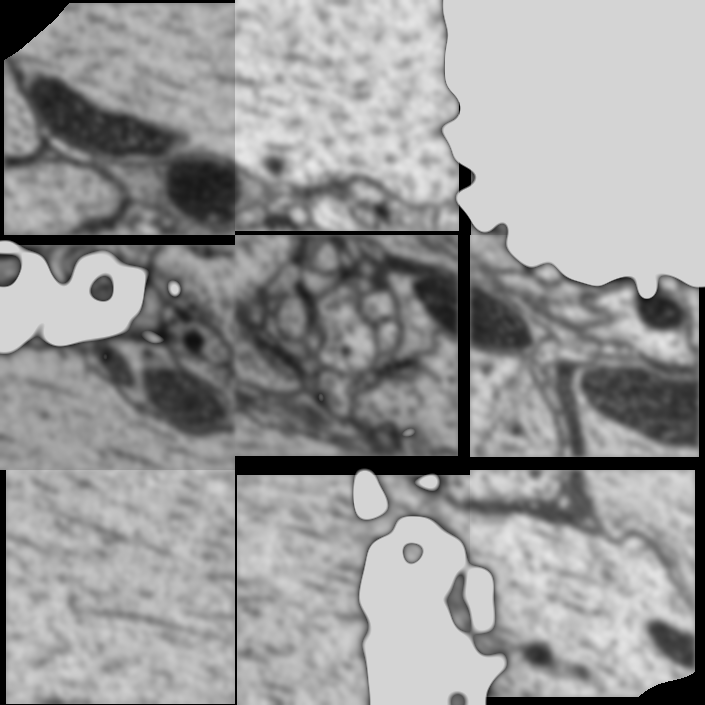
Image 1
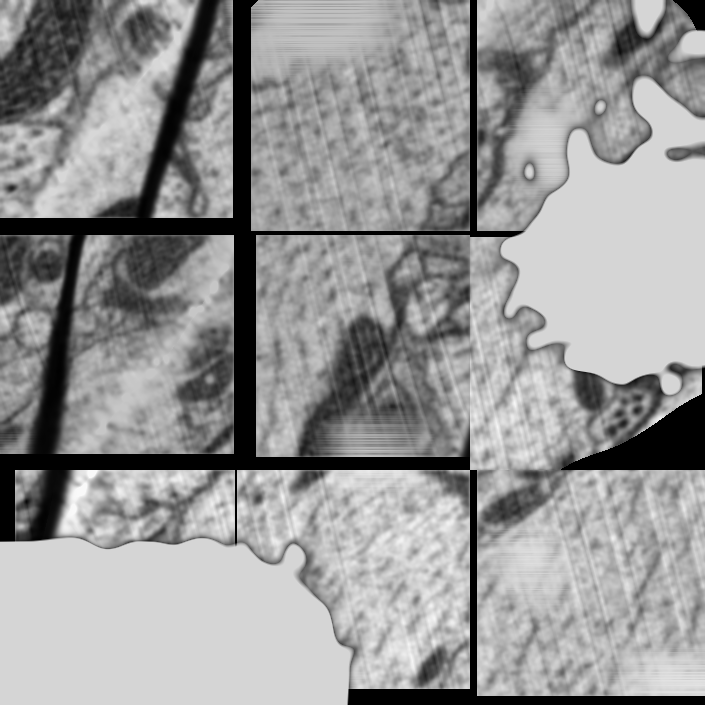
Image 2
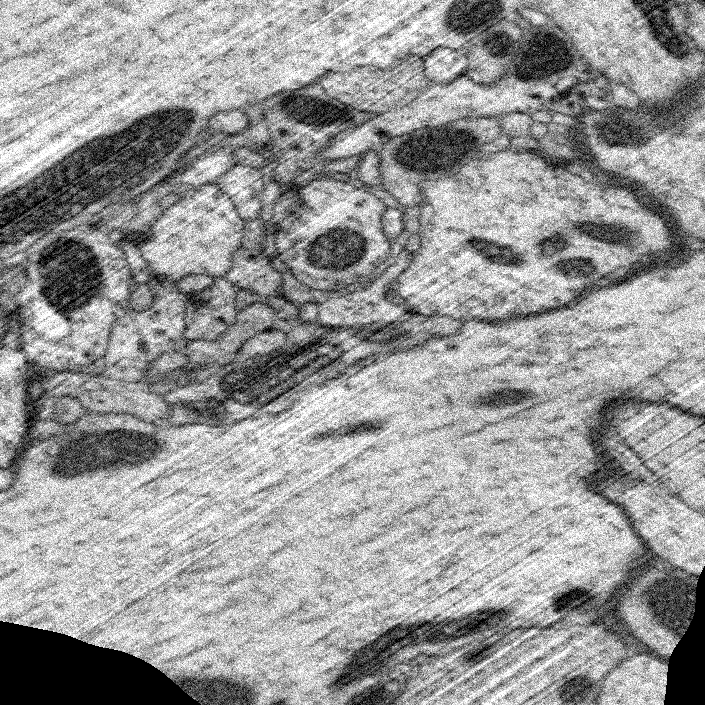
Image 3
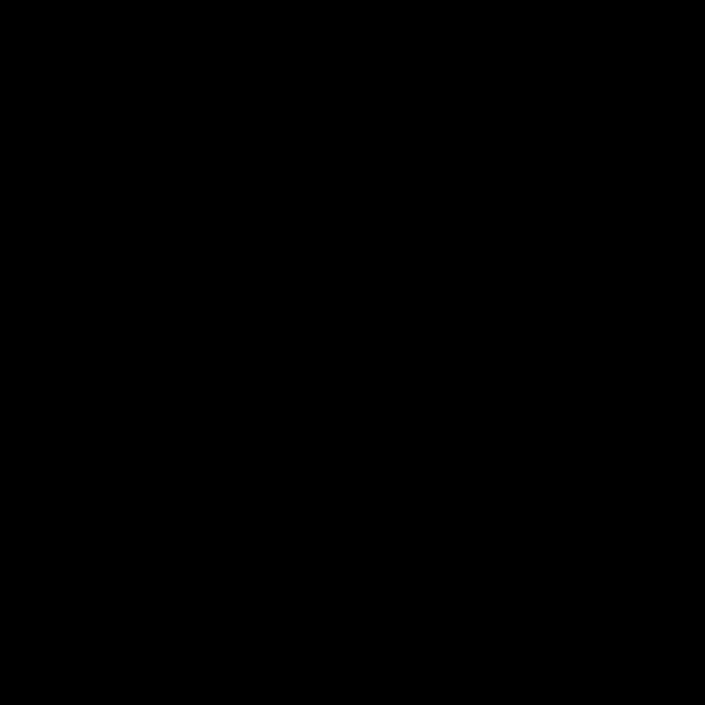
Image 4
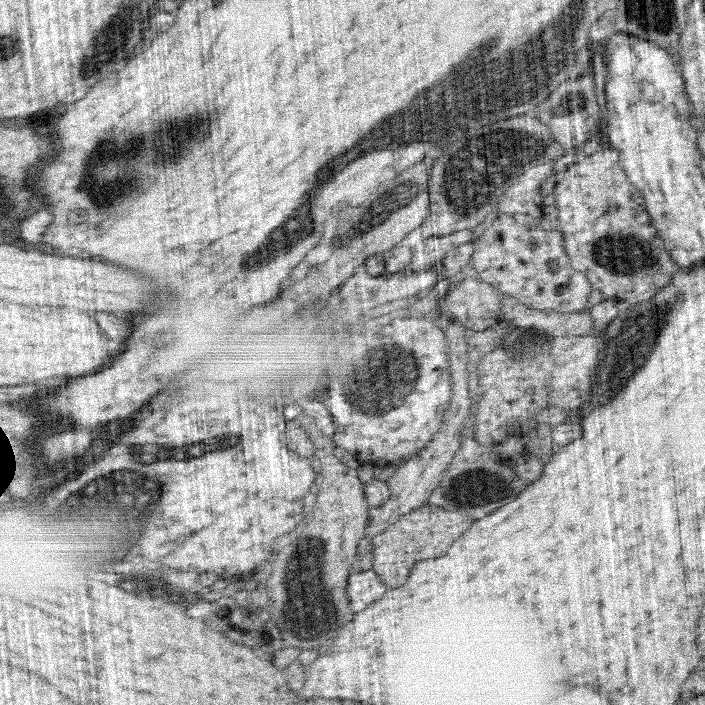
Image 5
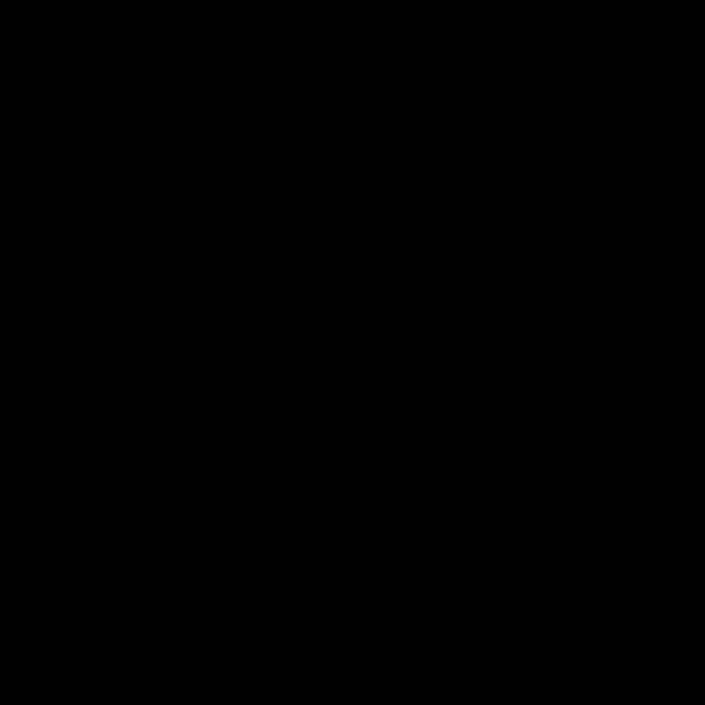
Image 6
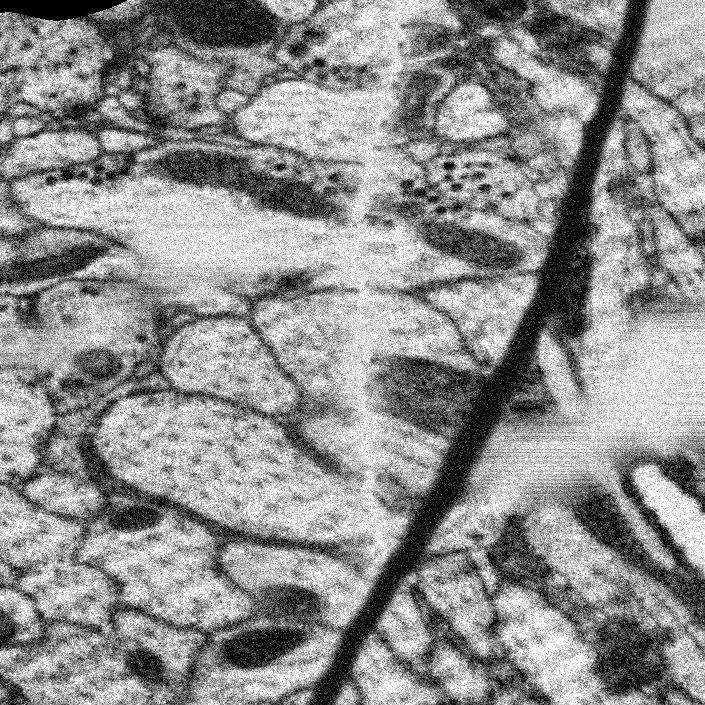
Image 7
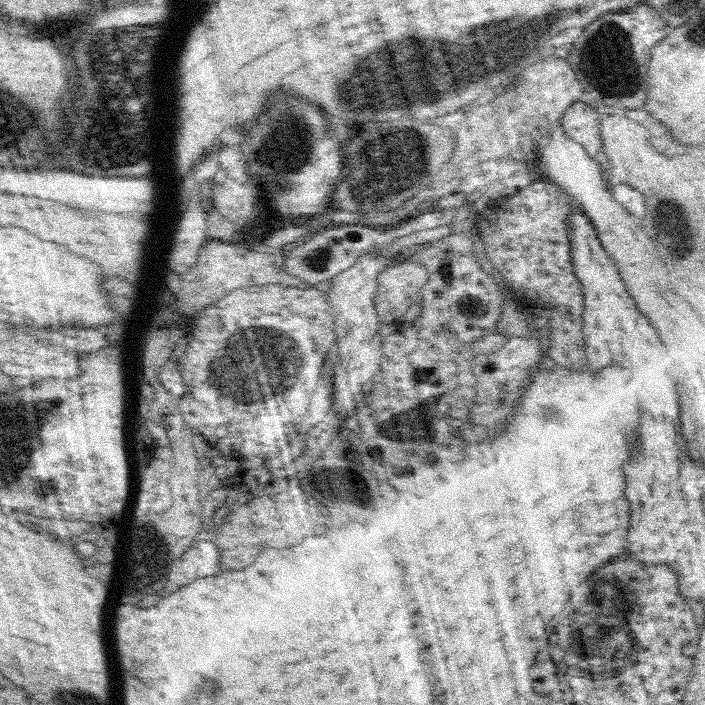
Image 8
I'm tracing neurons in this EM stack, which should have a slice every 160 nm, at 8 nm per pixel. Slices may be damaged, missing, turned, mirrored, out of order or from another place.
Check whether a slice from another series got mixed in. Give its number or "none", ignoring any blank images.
7

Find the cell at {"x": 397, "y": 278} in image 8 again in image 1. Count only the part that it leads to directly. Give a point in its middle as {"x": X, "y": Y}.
{"x": 291, "y": 319}

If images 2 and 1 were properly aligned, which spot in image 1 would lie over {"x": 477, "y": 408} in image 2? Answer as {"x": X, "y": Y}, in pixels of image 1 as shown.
{"x": 52, "y": 593}

